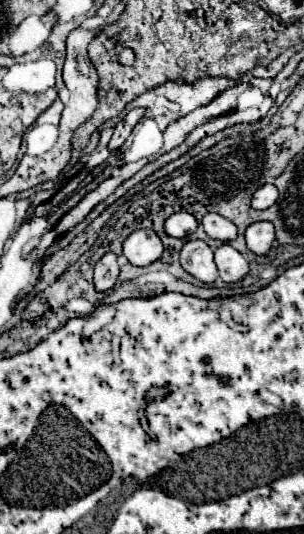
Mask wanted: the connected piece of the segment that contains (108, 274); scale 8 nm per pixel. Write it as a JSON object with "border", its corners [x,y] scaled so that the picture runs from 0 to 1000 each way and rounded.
{"border":[[[372,472],[345,476],[319,494],[313,494],[313,543],[319,547],[352,547],[378,536],[391,517],[391,494],[385,494],[385,479]]]}

